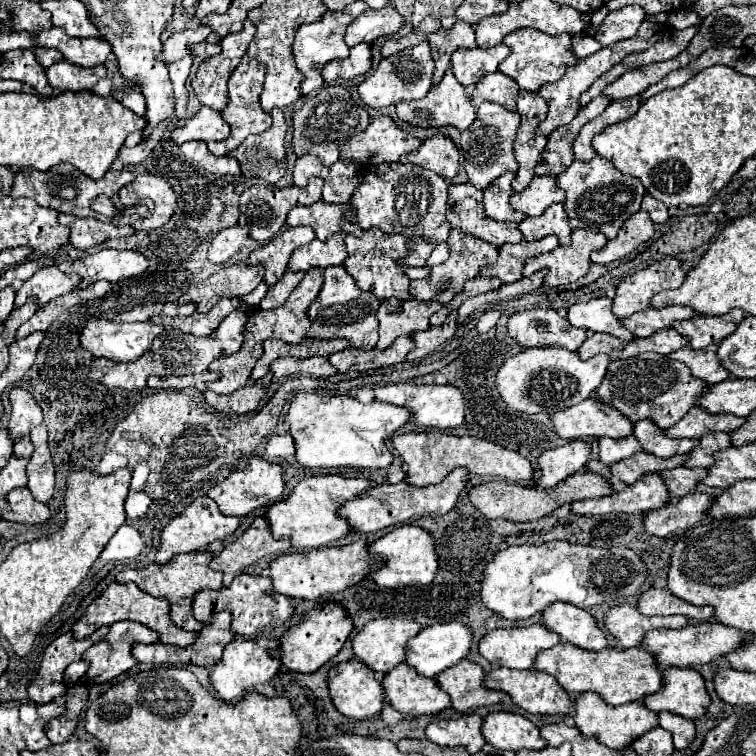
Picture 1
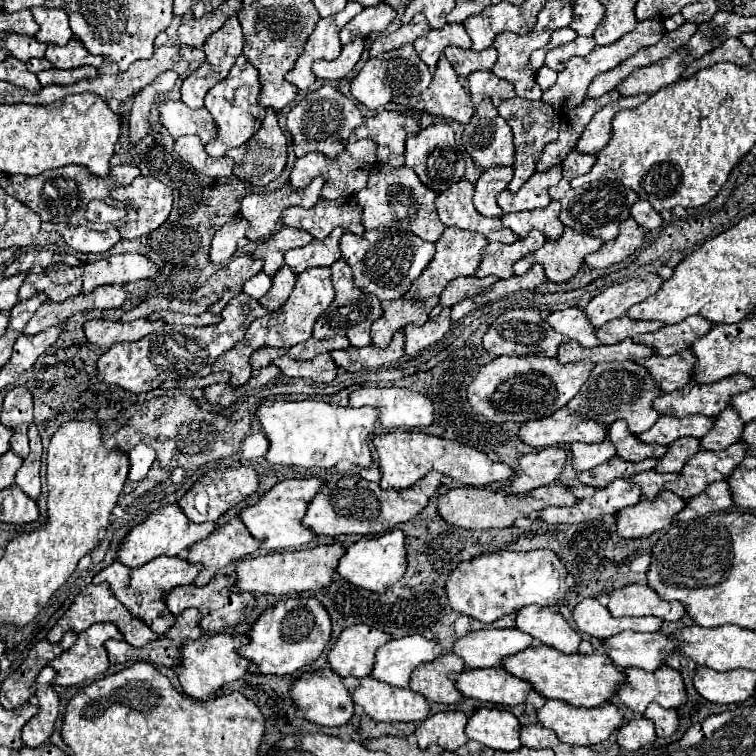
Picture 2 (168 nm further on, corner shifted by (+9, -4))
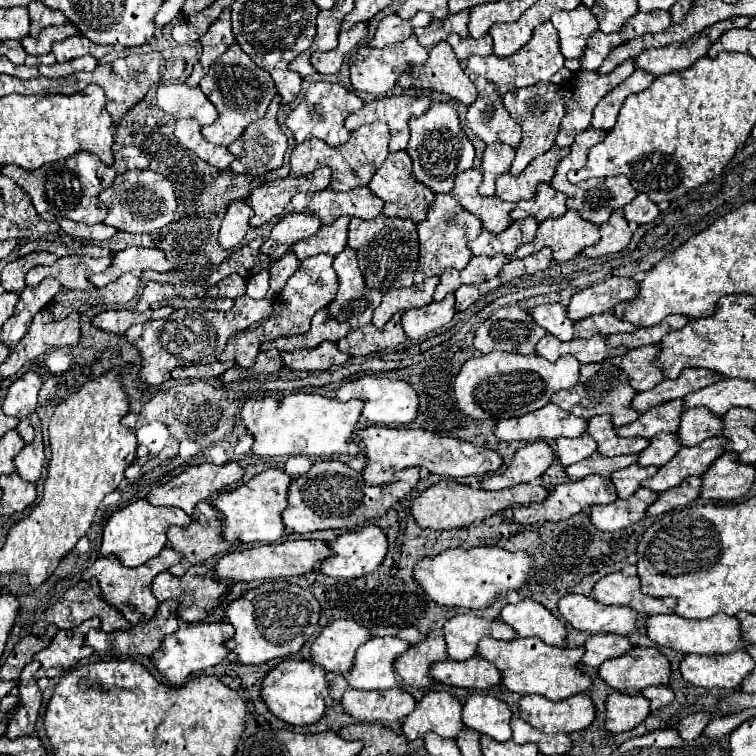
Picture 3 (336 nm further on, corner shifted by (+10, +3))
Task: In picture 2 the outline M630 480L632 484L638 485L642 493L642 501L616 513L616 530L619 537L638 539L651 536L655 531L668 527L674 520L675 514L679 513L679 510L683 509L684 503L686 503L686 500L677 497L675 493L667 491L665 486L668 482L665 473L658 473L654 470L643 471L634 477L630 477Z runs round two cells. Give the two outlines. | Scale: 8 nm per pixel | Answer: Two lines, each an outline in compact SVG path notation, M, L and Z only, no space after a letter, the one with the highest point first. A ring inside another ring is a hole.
M654 470L637 473L634 477L630 477L630 480L632 484L638 485L642 493L642 500L654 500L668 484L665 473L658 473Z
M663 488L654 500L642 500L616 513L616 530L619 537L638 539L651 536L668 527L675 514L683 509L686 500Z

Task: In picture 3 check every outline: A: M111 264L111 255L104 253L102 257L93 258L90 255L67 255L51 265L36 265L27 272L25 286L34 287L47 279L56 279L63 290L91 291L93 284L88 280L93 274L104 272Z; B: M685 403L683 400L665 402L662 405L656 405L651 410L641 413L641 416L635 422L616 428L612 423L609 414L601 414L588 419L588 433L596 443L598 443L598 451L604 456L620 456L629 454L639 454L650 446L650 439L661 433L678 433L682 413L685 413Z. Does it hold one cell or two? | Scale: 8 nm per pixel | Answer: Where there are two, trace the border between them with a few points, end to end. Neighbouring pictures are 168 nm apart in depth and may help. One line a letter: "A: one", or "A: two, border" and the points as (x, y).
A: one
B: two, border (617, 429), (615, 431), (620, 435), (626, 437), (640, 436), (649, 440)

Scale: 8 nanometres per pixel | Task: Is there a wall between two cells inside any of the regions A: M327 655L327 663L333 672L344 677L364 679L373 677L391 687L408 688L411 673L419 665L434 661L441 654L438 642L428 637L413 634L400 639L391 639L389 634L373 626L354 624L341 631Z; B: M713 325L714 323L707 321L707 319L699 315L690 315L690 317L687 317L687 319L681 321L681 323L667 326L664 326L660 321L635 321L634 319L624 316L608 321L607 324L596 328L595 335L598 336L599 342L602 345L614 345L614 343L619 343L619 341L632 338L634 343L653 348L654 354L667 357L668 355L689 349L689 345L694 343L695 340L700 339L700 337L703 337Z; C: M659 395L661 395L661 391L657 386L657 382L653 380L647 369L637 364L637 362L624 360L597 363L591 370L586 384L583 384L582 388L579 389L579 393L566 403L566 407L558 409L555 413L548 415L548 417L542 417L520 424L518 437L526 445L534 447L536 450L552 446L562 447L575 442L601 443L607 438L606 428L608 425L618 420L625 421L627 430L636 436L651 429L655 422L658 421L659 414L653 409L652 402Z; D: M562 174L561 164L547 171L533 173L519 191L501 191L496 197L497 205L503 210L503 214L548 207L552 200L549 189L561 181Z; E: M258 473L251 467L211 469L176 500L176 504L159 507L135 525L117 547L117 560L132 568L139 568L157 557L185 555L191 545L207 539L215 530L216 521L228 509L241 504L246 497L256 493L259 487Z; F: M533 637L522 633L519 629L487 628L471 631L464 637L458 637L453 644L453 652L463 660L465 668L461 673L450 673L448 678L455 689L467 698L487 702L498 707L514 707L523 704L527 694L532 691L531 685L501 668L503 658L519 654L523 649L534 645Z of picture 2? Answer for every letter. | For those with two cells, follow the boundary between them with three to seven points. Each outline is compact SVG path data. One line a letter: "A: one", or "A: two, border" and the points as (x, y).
A: two, border (391, 639), (387, 640), (374, 653), (374, 662), (369, 673), (370, 675)
B: two, border (664, 326), (648, 332), (632, 338)
C: two, border (566, 407), (576, 411), (582, 417), (591, 418), (605, 428)
D: one
E: two, border (176, 503), (182, 512), (195, 522), (214, 522)
F: two, border (500, 667), (483, 668), (466, 668)

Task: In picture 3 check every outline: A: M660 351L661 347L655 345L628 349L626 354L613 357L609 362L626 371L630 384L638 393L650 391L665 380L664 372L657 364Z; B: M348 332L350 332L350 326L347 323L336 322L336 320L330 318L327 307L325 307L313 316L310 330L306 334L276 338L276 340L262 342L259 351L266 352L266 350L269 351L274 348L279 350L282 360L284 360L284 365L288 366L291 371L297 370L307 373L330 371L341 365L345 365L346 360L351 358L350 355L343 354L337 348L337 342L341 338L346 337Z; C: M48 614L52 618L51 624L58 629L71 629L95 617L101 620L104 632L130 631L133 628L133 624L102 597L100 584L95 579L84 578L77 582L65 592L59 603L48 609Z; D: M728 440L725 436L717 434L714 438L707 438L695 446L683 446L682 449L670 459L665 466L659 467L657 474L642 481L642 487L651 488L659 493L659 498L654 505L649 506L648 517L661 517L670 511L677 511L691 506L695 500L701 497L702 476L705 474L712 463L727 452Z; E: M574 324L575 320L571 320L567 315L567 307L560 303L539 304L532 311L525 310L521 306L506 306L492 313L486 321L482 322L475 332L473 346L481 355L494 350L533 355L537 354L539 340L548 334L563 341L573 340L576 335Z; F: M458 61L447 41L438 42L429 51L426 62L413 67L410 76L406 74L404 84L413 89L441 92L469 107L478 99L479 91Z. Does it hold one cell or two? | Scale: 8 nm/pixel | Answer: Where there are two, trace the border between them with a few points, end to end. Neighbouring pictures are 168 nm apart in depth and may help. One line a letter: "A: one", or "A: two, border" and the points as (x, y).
A: one
B: two, border (336, 343), (324, 340), (311, 348), (280, 351)
C: one
D: two, border (701, 477), (699, 475), (690, 476), (680, 485), (659, 493)
E: two, border (530, 311), (529, 314), (533, 319), (549, 333)
F: one

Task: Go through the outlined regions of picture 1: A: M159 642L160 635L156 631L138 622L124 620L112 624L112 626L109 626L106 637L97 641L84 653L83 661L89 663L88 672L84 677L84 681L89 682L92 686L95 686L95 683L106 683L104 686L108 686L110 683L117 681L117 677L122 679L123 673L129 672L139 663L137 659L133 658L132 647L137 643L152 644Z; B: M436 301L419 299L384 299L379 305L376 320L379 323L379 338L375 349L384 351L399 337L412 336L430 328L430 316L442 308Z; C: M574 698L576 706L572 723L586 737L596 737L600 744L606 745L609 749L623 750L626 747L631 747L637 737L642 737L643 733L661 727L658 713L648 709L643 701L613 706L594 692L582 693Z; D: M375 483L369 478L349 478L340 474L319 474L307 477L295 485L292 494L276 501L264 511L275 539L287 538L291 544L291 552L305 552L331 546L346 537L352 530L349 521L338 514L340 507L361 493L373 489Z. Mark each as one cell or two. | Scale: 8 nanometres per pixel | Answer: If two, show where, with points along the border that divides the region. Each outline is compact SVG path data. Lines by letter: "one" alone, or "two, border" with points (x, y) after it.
A: one
B: one
C: one
D: one

